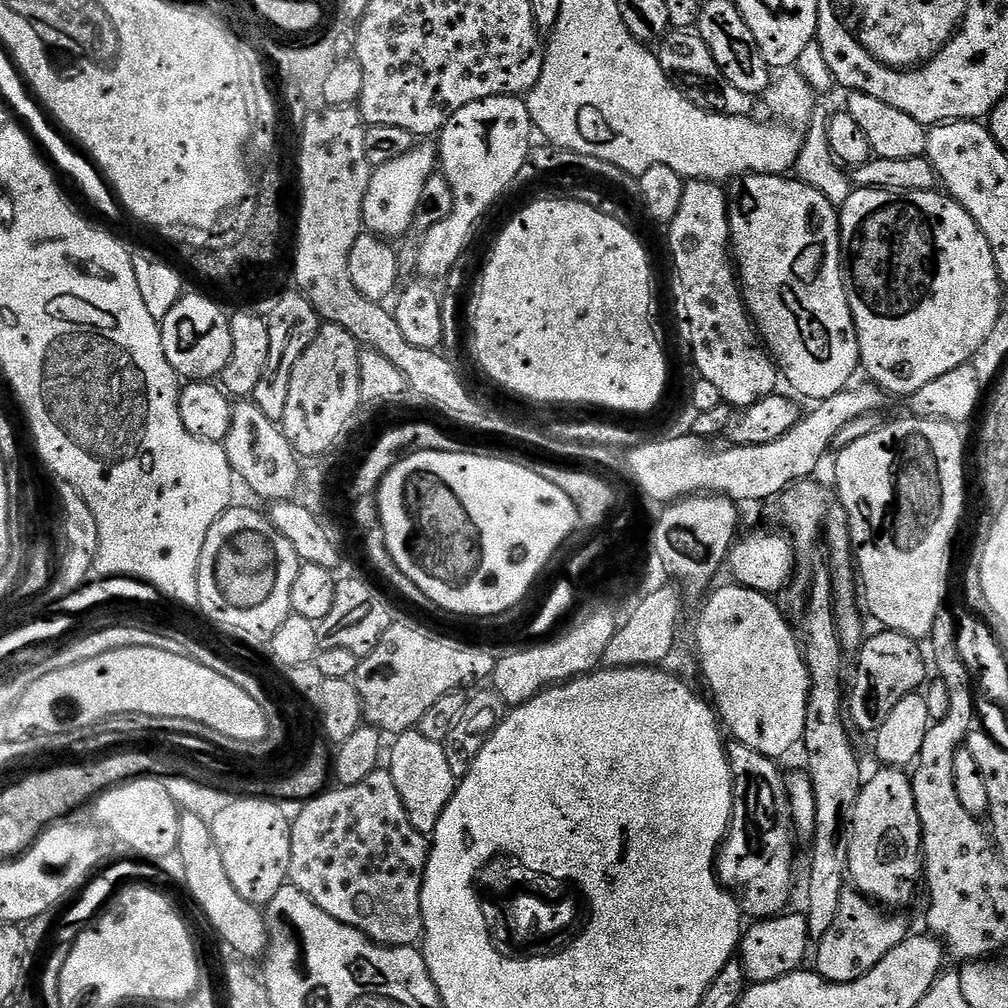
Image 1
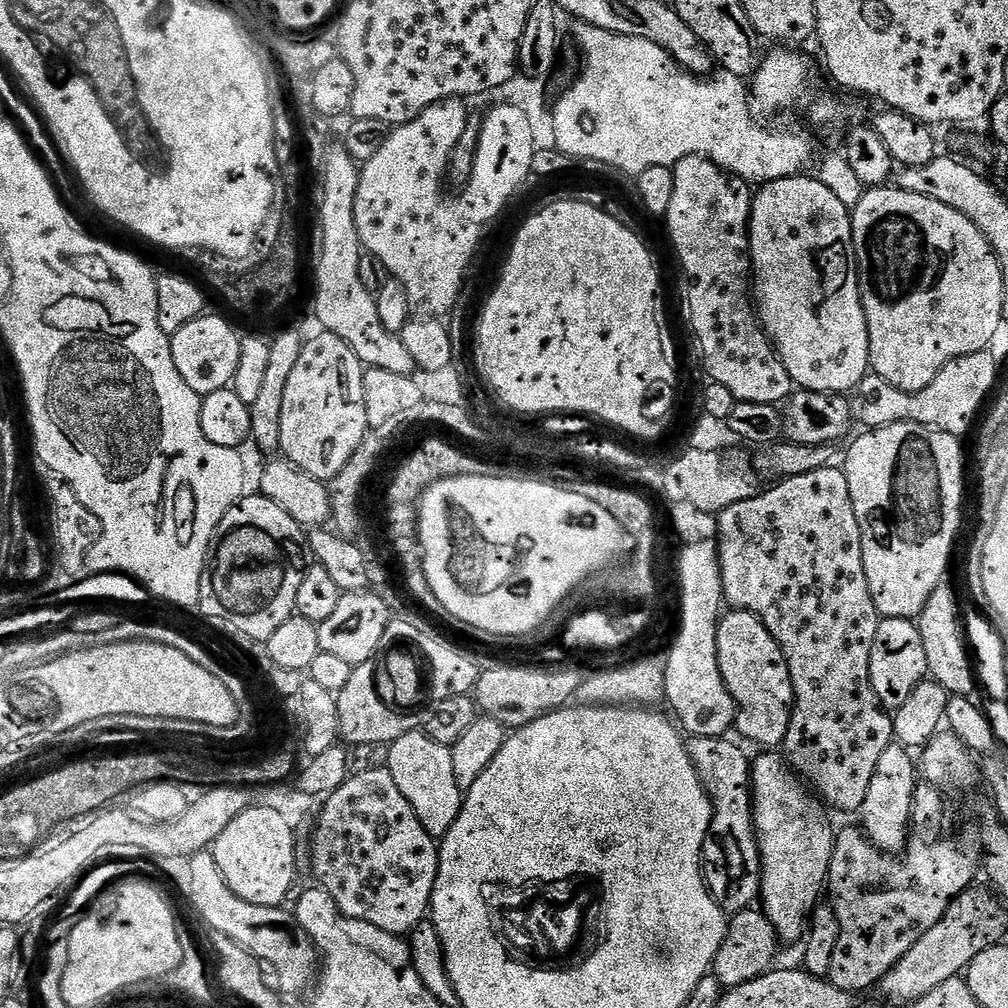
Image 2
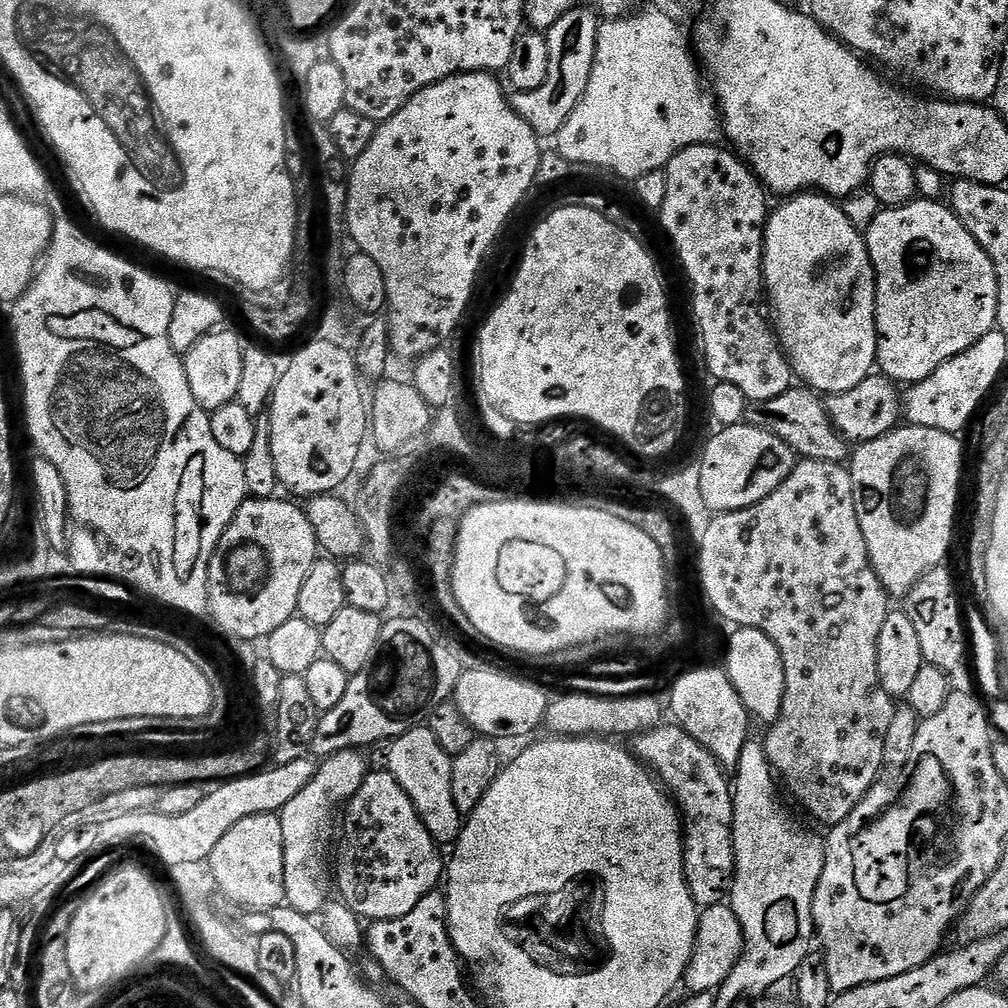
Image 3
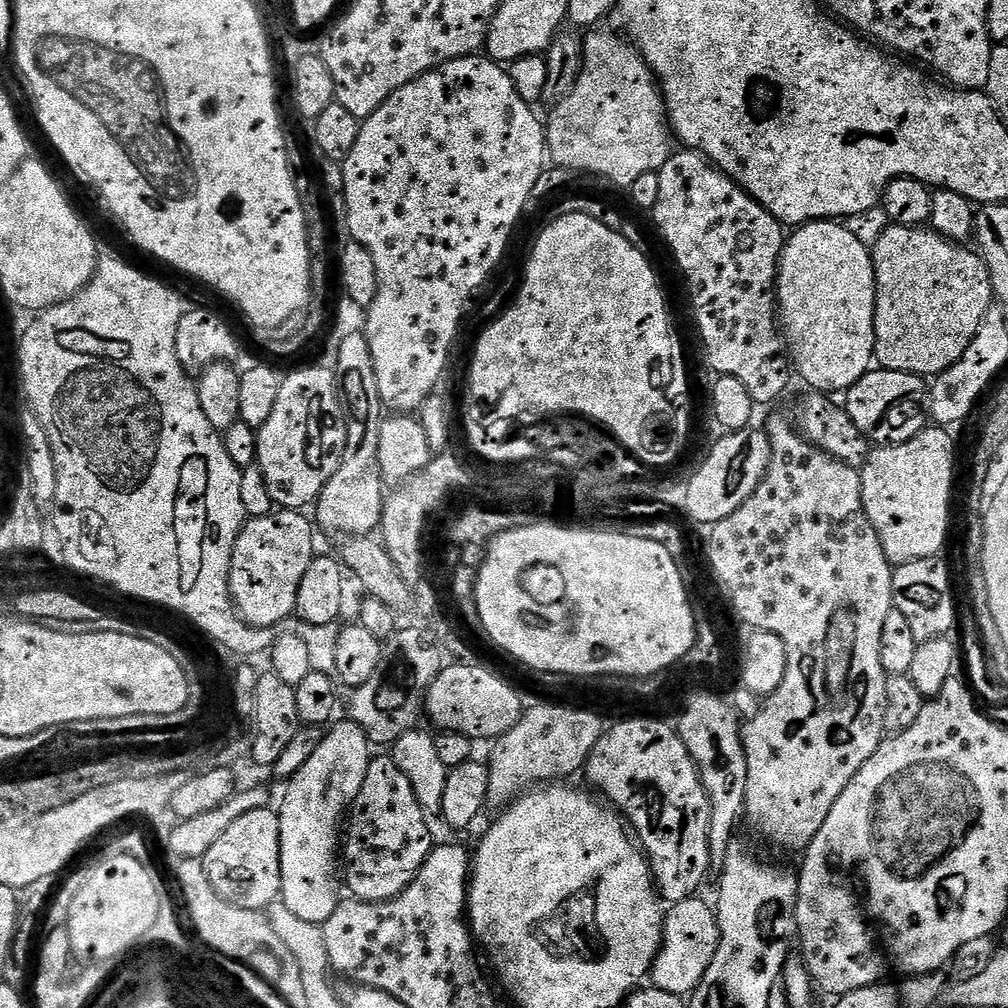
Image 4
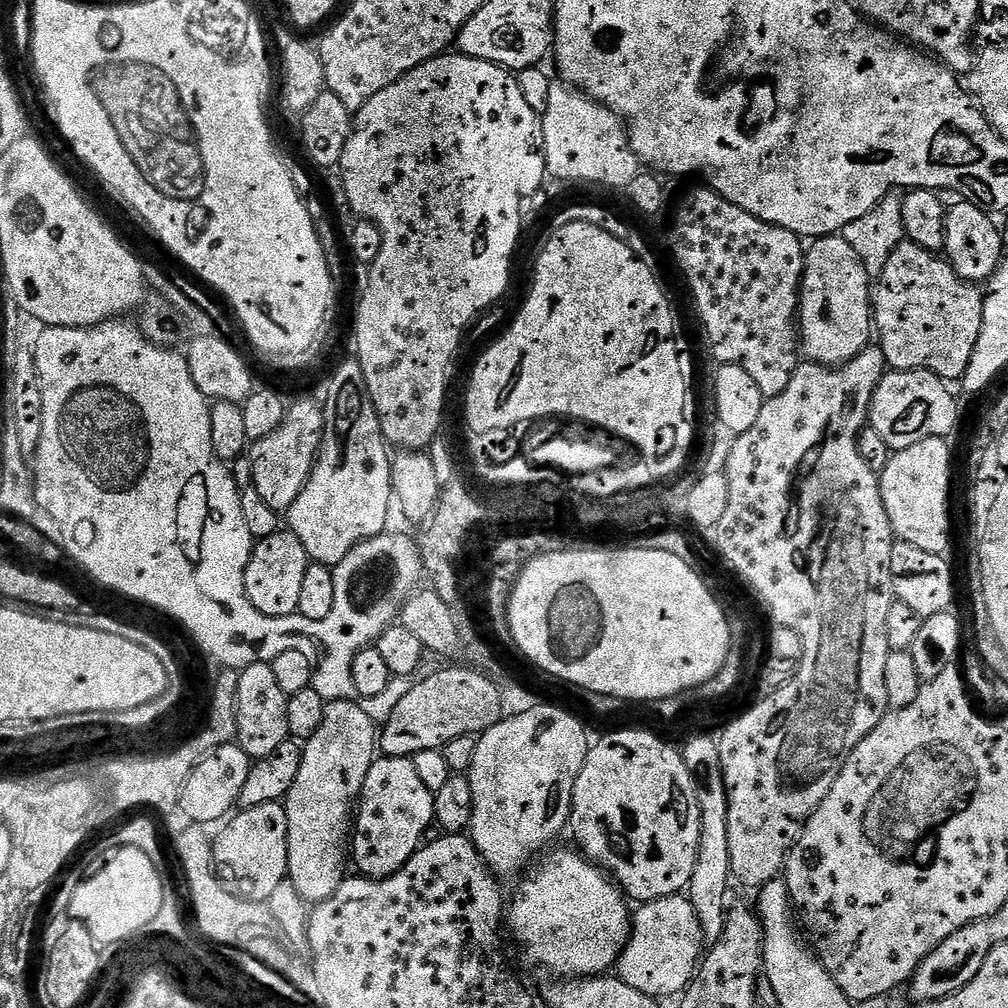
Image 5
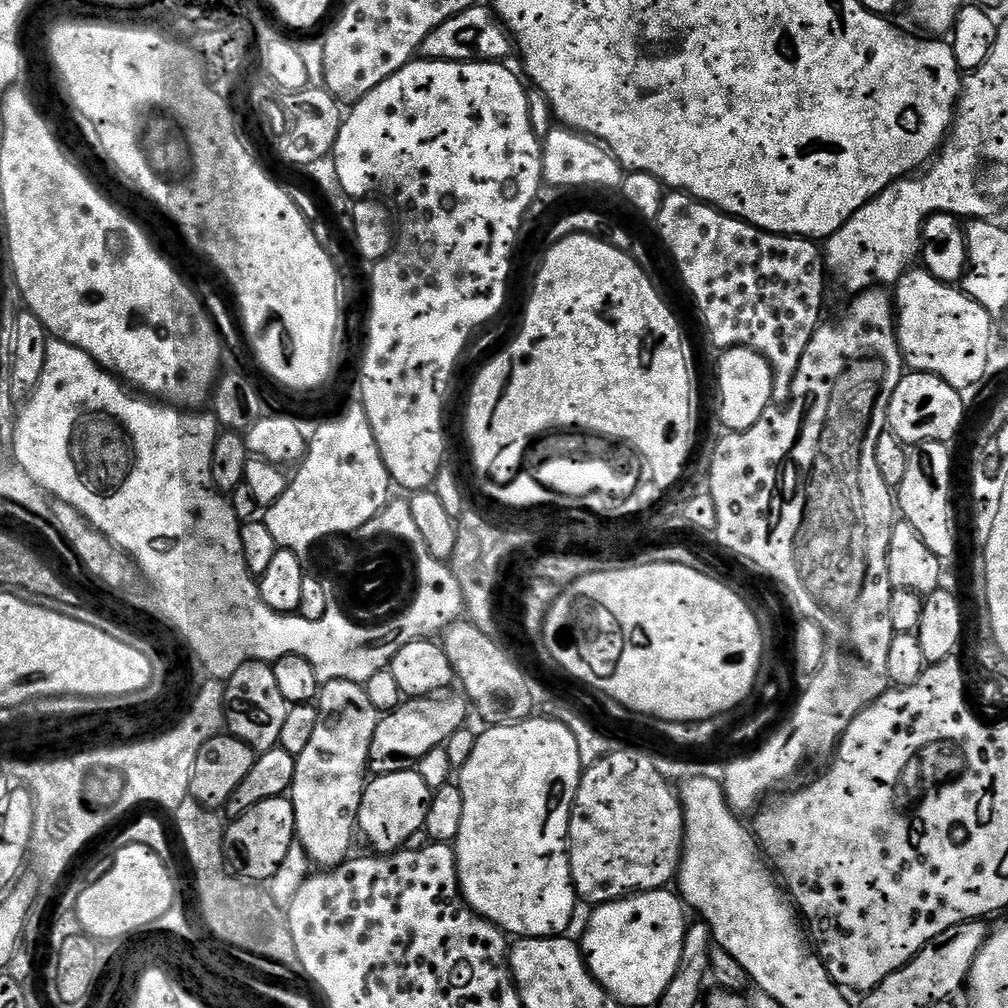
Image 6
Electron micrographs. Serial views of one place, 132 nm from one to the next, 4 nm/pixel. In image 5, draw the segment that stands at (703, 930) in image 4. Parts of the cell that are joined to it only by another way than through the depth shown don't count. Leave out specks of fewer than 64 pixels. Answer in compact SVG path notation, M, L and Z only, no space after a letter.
M684 894L650 900L637 908L628 944L618 961L620 980L653 998L679 997L696 975L706 948L698 914L694 914L694 906Z

